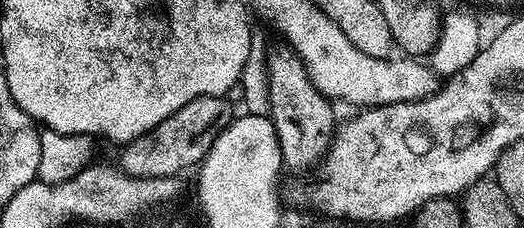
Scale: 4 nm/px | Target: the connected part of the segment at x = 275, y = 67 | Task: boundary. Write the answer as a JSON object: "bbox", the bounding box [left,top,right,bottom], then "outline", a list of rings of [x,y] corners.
{"bbox":[268,57,338,167],"outline":[[[295,57],[268,60],[270,118],[280,142],[284,163],[292,167],[315,164],[328,150],[338,126],[338,118],[332,112],[333,100],[323,95],[310,81],[304,64]]]}

